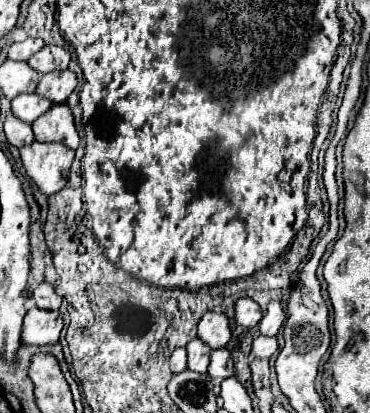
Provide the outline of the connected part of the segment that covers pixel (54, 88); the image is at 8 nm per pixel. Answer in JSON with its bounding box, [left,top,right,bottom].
[35,70,77,104]

